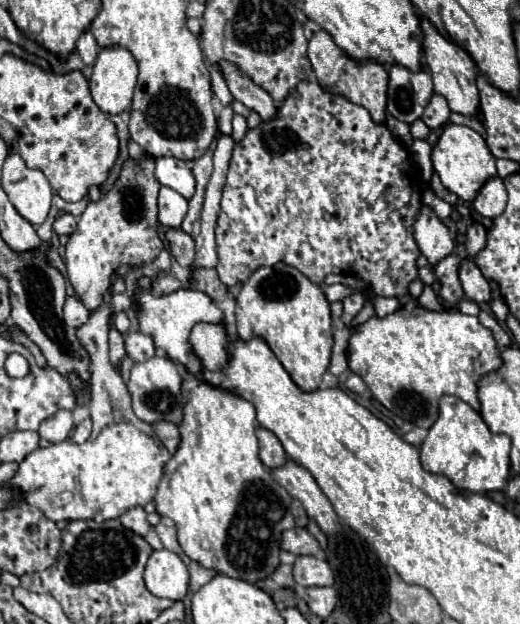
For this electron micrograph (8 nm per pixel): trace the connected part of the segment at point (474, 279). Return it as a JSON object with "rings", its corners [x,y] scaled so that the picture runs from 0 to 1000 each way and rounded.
{"rings":[[[888,415],[885,421],[885,450],[892,460],[892,470],[900,479],[927,486],[927,482],[942,482],[942,460],[938,450],[931,447],[931,441],[923,438],[919,425],[908,415]]]}

